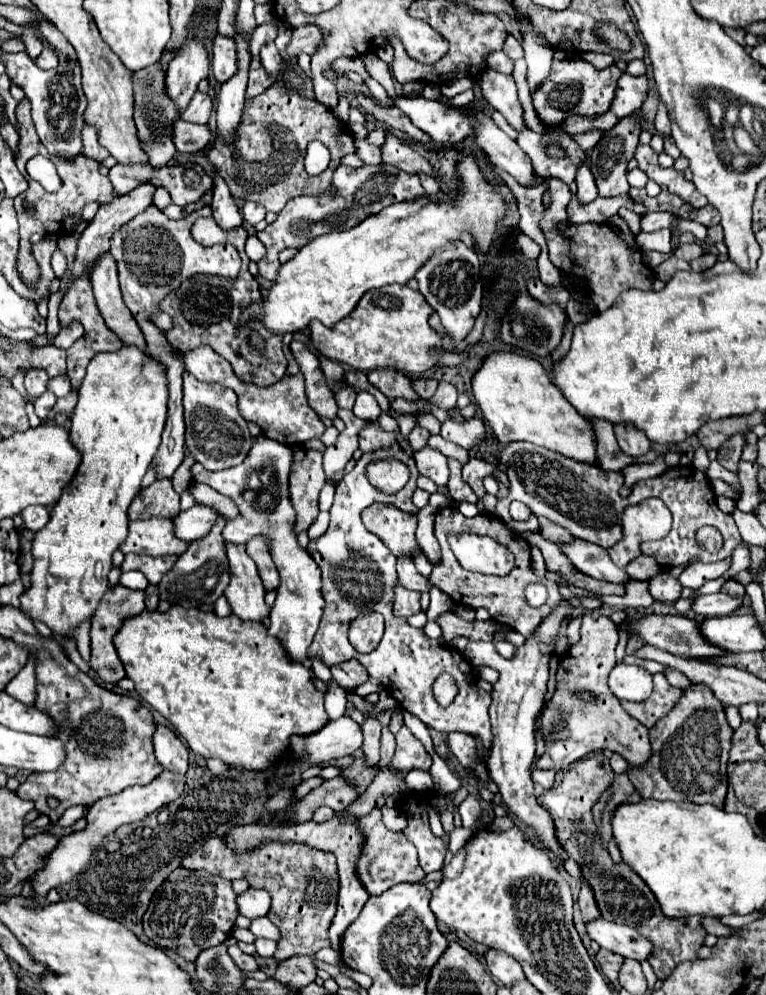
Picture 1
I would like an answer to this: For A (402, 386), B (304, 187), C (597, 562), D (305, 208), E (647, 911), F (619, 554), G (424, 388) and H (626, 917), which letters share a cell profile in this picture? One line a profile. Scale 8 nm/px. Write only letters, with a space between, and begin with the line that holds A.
A
B
C
D
E H
F
G

